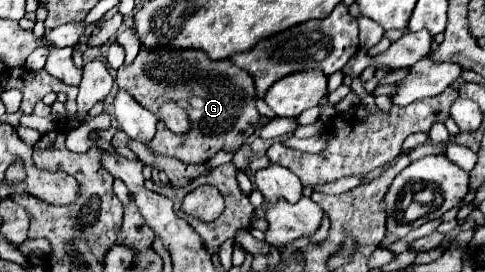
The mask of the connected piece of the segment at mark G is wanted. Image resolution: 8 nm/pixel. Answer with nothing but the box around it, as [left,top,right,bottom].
[115,48,259,164]

